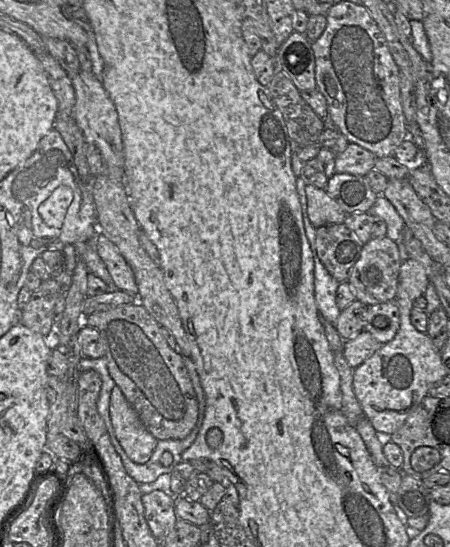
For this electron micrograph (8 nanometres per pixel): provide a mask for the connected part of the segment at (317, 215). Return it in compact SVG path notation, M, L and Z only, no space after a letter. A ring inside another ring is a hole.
M306 184L305 193L308 218L316 229L325 225L344 223L347 214L325 189Z

